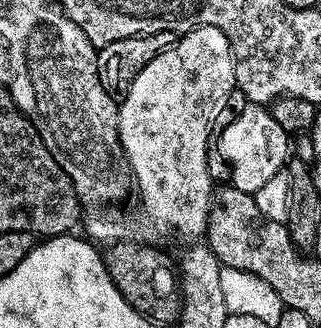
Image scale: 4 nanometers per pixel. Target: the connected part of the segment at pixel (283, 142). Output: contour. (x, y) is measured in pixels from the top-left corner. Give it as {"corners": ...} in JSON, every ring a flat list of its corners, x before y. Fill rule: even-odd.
{"corners":[[248,103,232,123,217,134,216,148,229,165,229,184,254,194,272,179,272,175,283,172,292,153,292,137,276,123,267,106]]}

